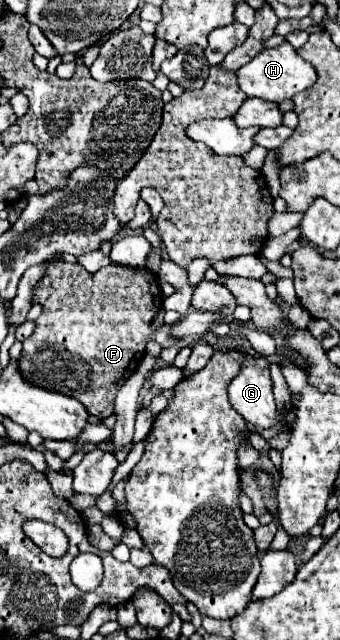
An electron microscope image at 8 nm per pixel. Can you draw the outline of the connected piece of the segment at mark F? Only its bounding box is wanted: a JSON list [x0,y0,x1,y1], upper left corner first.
[20,262,162,420]

